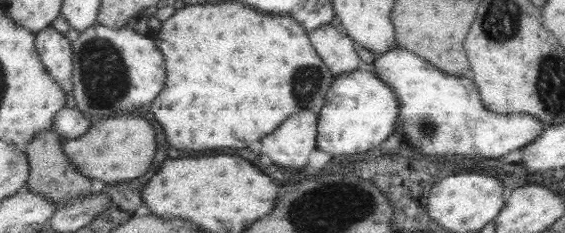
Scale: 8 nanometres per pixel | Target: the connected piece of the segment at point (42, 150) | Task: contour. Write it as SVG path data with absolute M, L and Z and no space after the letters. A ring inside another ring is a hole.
M47 129L44 133L39 133L25 150L31 167L28 189L34 193L49 196L49 199L53 199L60 208L77 197L90 195L97 188L95 181L82 173L67 156L63 145L64 140L65 138L53 129Z

